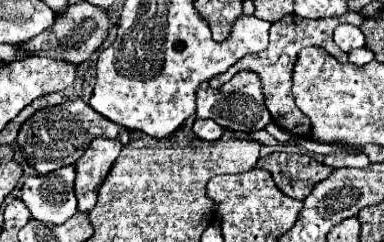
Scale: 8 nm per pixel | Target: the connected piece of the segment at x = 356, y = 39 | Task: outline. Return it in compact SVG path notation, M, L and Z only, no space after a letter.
M340 24L340 26L334 30L334 42L336 42L344 52L350 52L350 50L354 50L354 48L366 46L366 38L364 38L362 30L356 28L356 26L350 26L350 24Z

